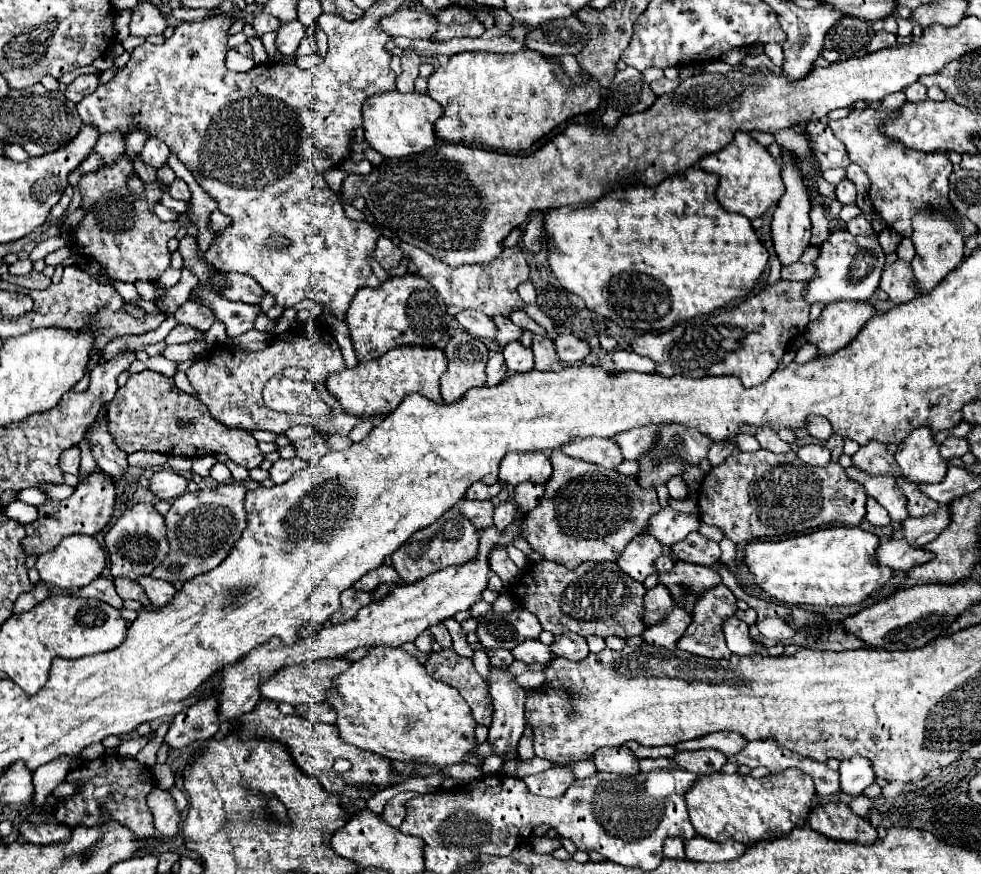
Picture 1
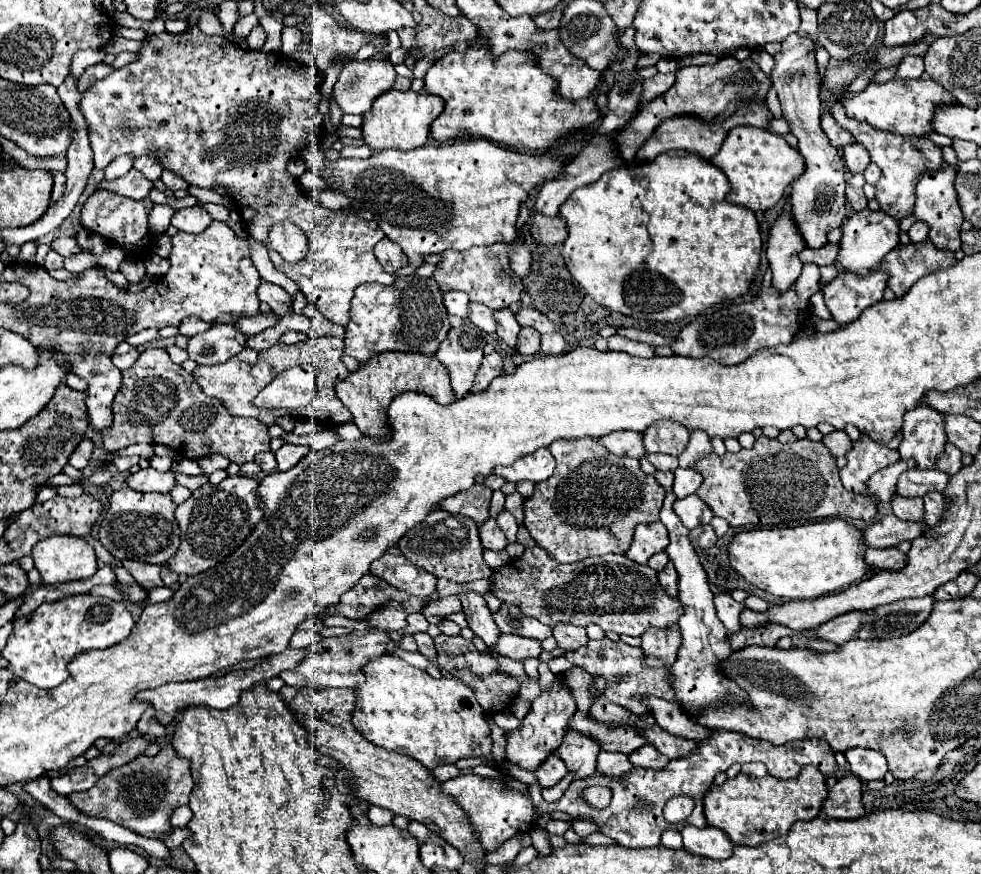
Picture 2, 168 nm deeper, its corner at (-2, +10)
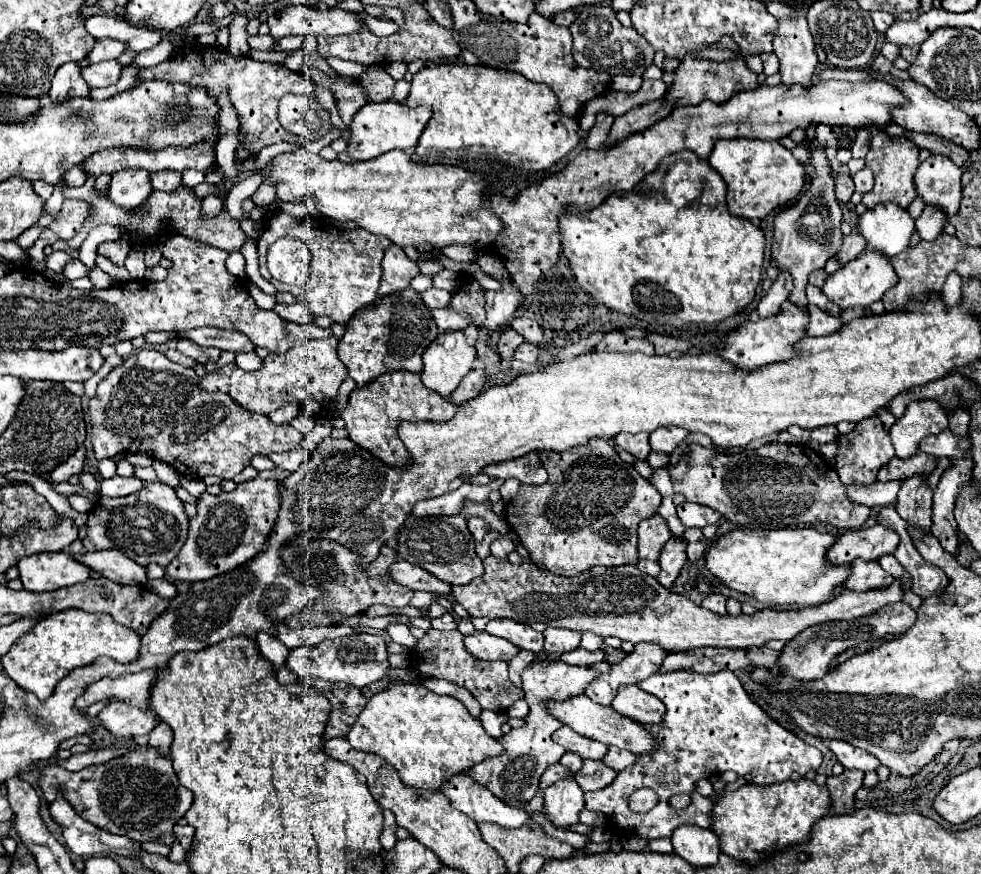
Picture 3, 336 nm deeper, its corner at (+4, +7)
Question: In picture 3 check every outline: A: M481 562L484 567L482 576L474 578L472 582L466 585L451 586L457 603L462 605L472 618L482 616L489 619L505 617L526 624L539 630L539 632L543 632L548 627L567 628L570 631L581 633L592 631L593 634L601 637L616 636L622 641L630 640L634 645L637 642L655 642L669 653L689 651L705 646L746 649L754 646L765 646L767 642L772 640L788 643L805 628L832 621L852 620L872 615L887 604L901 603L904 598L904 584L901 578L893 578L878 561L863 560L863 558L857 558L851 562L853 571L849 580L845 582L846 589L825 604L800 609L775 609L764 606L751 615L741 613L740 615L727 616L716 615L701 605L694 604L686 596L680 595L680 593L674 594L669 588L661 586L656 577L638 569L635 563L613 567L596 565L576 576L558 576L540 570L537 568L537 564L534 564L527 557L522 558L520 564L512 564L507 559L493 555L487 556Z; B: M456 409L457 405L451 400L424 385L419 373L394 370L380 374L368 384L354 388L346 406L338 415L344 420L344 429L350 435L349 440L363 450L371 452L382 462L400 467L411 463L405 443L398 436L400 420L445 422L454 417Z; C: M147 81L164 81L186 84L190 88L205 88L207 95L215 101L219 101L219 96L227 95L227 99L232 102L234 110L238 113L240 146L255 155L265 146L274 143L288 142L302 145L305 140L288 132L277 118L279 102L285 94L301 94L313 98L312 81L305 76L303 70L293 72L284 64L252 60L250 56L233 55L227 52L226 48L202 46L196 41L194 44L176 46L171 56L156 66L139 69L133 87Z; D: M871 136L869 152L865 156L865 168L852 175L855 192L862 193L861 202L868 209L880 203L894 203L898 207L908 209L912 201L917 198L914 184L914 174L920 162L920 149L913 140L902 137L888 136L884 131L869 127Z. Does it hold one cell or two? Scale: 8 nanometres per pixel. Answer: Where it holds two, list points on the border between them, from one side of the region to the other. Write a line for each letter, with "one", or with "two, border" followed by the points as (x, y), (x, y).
A: two, border (895, 579), (884, 587), (871, 588), (864, 591), (846, 589)
B: one
C: one
D: two, border (866, 167), (873, 174), (874, 182), (871, 188), (863, 195)

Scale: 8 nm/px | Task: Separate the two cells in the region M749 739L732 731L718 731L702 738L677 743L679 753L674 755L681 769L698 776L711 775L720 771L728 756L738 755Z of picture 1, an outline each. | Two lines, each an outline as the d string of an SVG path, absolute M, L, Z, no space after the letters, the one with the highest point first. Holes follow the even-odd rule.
M718 731L713 734L704 735L702 738L677 743L675 746L678 752L697 749L714 749L722 751L726 756L738 755L749 739L743 738L740 734L732 731Z
M714 749L686 750L676 753L673 758L681 769L698 776L717 773L728 762L725 753Z

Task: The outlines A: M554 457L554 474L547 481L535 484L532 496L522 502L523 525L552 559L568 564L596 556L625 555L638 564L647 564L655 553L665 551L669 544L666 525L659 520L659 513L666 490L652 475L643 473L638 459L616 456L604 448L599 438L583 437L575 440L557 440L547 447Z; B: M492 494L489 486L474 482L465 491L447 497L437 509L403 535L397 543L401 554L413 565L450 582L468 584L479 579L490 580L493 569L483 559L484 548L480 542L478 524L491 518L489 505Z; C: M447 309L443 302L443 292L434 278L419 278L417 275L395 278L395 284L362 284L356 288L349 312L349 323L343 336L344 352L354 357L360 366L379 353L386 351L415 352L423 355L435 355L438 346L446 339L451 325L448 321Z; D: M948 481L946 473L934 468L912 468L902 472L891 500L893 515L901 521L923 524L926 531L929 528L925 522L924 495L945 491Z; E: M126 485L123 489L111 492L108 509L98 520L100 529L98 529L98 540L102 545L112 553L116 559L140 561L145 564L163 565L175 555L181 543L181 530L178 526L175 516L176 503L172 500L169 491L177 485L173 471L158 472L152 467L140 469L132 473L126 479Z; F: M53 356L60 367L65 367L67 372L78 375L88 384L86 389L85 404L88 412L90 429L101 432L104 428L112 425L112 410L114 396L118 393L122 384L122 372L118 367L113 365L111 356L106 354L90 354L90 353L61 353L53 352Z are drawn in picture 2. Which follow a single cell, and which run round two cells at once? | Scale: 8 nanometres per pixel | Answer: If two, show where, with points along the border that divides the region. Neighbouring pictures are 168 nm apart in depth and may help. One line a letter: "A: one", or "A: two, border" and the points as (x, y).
A: two, border (658, 520), (639, 523), (634, 528), (632, 541), (626, 553)
B: two, border (438, 508), (454, 514), (459, 513), (468, 516), (477, 524)
C: one
D: two, border (894, 496), (908, 497), (922, 498)
E: two, border (128, 488), (140, 491), (168, 492)
F: one

